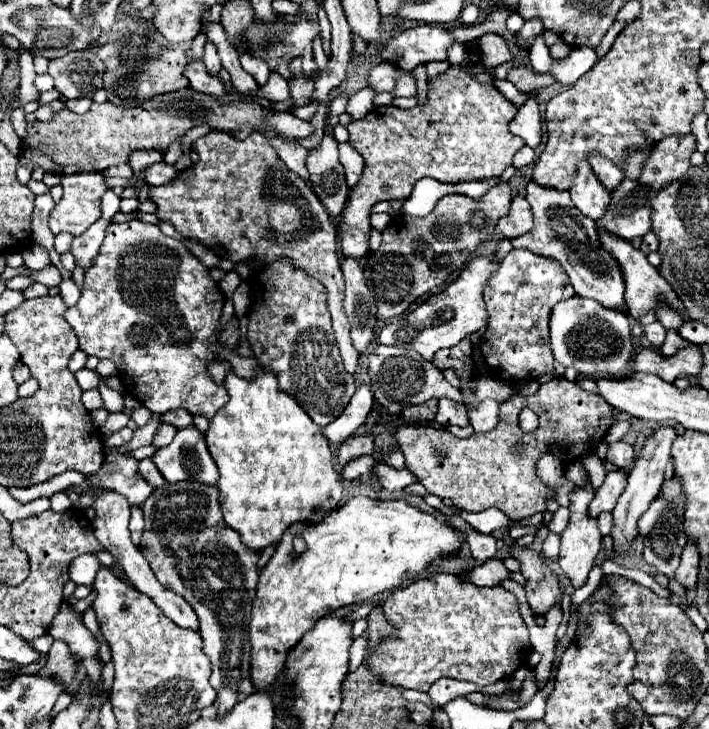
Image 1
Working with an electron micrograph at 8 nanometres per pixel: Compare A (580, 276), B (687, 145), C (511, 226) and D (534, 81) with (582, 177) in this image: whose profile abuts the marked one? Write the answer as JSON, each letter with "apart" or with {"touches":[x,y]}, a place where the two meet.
{"A":{"touches":[579,209]},"B":{"touches":[606,210]},"C":"apart","D":"apart"}

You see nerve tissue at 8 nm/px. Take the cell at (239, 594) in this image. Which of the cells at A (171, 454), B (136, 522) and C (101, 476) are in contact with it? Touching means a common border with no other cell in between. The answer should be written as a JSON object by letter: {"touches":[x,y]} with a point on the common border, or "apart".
{"A":{"touches":[191,479]},"B":{"touches":[144,524]},"C":{"touches":[147,497]}}

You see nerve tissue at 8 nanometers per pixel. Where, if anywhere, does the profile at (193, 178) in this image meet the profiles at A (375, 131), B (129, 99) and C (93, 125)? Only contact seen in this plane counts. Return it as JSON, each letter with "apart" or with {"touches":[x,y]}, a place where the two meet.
{"A":{"touches":[344,309]},"B":"apart","C":{"touches":[221,129]}}

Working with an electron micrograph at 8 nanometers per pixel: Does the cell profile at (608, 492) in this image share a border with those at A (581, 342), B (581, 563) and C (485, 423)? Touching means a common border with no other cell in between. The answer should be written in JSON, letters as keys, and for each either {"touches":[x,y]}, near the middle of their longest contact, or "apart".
{"A":"apart","B":{"touches":[587,507]},"C":"apart"}

